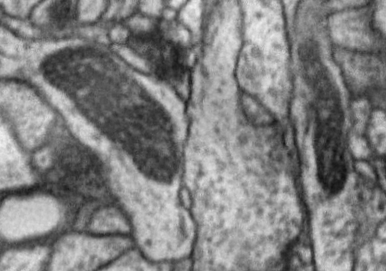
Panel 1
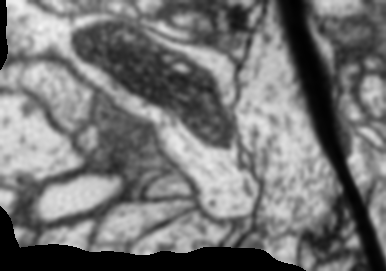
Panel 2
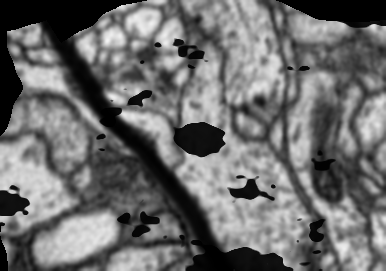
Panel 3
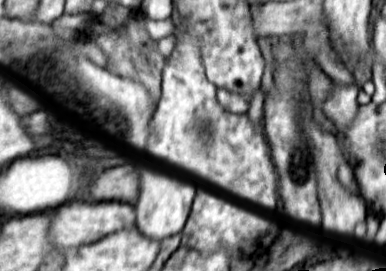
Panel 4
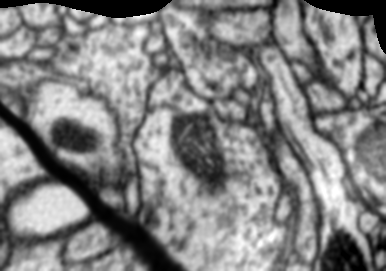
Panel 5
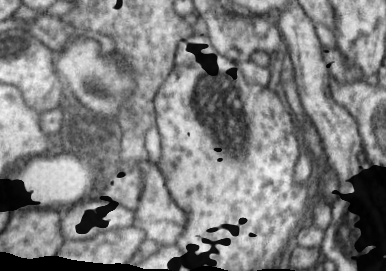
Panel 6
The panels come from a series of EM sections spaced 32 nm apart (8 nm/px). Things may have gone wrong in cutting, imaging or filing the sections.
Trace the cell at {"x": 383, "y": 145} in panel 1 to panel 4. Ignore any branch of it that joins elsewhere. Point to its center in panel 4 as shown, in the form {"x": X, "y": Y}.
{"x": 341, "y": 106}

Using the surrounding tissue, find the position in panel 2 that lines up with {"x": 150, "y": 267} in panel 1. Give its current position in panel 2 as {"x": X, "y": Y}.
{"x": 213, "y": 224}

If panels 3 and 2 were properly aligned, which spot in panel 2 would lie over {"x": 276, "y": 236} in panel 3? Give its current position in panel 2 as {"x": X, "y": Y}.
{"x": 316, "y": 177}

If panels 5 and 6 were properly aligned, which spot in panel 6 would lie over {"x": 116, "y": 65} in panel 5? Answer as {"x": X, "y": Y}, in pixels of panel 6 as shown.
{"x": 141, "y": 21}

